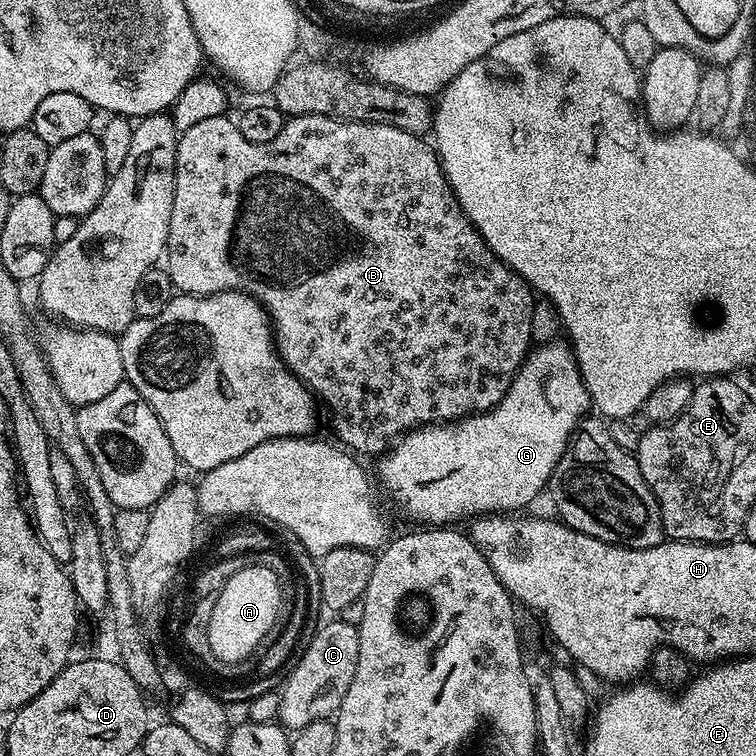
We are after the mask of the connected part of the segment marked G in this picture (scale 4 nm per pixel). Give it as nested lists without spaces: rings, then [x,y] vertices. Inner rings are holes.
[[[564,342],[542,344],[524,357],[510,390],[506,390],[502,402],[495,404],[491,412],[466,416],[459,422],[426,424],[404,433],[375,461],[374,476],[379,487],[383,491],[385,488],[393,502],[401,504],[405,514],[420,526],[452,526],[457,523],[455,520],[468,522],[489,514],[516,514],[547,489],[549,478],[570,446],[572,433],[589,412],[588,391],[571,347]]]

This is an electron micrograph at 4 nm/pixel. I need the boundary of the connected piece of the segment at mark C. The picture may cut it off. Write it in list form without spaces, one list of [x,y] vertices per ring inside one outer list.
[[[333,618],[309,642],[304,654],[280,690],[279,723],[297,732],[312,722],[333,717],[340,708],[358,664],[359,627]]]

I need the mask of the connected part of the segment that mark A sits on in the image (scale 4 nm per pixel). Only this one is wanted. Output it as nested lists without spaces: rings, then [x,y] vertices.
[[[246,566],[222,586],[212,601],[208,627],[208,641],[214,658],[223,664],[243,665],[243,660],[264,639],[267,641],[273,635],[272,627],[280,616],[280,603],[284,600],[280,586],[282,580],[278,574],[264,566]]]

